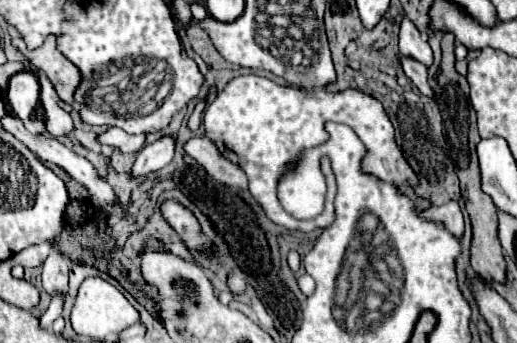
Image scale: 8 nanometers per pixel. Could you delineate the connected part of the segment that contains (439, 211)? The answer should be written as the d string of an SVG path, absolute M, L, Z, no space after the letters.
M445 202L443 206L433 206L433 208L427 208L421 212L423 218L427 220L433 220L433 222L443 222L451 234L455 238L463 238L463 232L465 232L465 224L463 224L463 214L461 214L461 208L457 202Z

